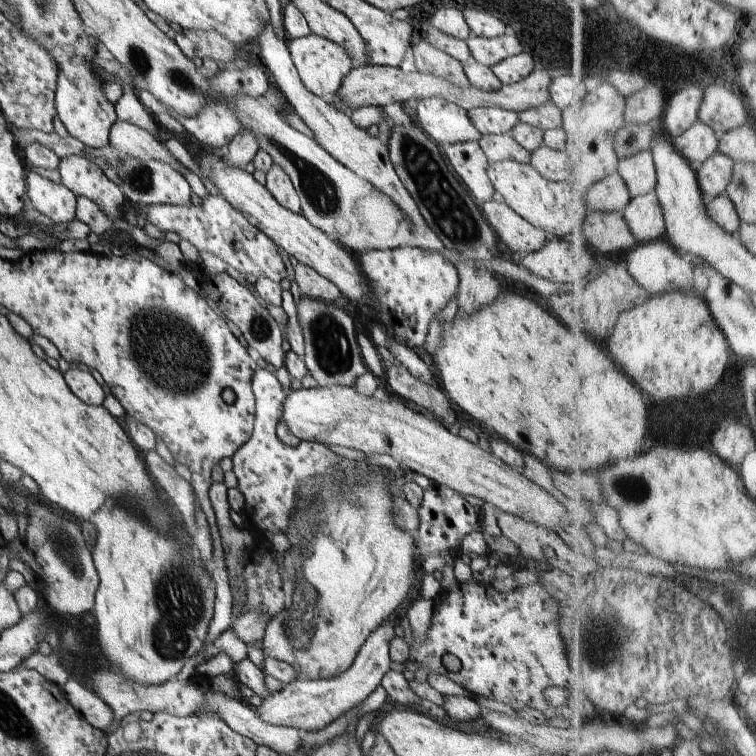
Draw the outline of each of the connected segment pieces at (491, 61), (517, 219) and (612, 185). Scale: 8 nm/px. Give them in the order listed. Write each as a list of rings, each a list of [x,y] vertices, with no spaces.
[[[514,34],[492,39],[471,35],[465,42],[472,54],[472,61],[490,68],[510,56],[522,53],[522,44]]]
[[[497,196],[483,203],[480,210],[492,230],[498,234],[498,239],[512,252],[521,252],[522,255],[537,252],[550,237],[542,228],[524,220]]]
[[[620,171],[600,180],[587,193],[592,211],[625,212],[634,198],[626,178]]]

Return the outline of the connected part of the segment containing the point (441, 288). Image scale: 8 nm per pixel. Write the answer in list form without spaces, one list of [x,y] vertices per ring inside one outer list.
[[[410,246],[386,251],[372,250],[354,256],[372,290],[372,305],[382,316],[382,322],[392,321],[396,331],[394,334],[404,337],[407,347],[423,346],[432,318],[457,296],[460,284],[457,268],[440,252]]]

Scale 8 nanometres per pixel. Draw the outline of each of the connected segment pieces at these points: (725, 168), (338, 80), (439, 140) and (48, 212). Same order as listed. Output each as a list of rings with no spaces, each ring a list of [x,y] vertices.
[[[719,151],[710,160],[703,164],[699,171],[702,188],[705,192],[705,202],[708,204],[718,196],[727,193],[732,184],[737,161]]]
[[[310,33],[308,36],[287,40],[286,43],[302,85],[315,96],[328,99],[335,95],[342,86],[342,80],[354,68],[348,50],[322,36]]]
[[[442,98],[419,100],[416,118],[419,128],[441,148],[458,142],[478,143],[482,138],[470,121],[467,111]]]
[[[29,169],[25,180],[28,199],[40,214],[56,224],[76,219],[77,197],[63,183],[56,184]]]

